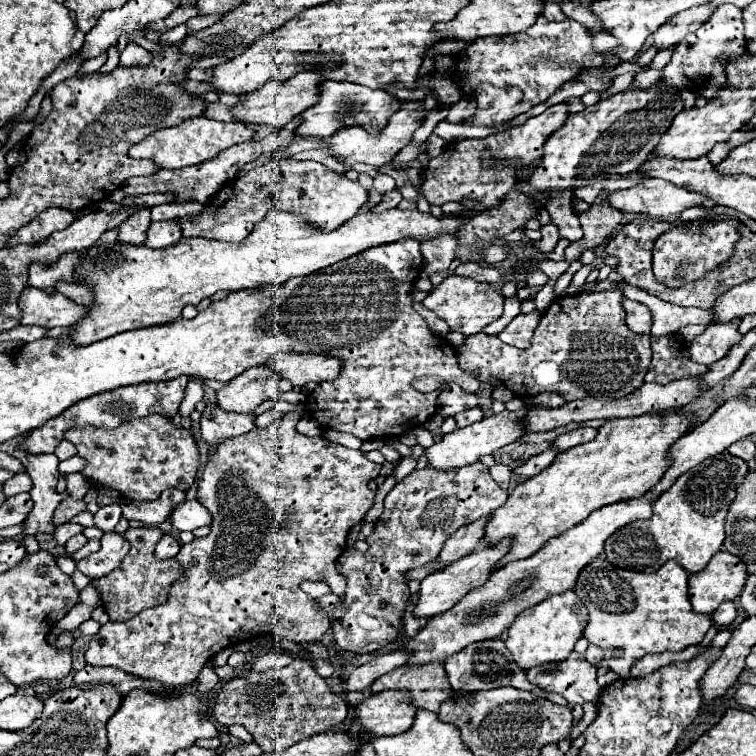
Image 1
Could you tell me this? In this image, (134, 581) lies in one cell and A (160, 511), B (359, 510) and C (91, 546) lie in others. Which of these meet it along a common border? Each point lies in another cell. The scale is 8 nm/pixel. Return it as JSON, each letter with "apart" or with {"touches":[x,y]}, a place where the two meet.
{"A":{"touches":[150,525]},"B":{"touches":[159,604]},"C":"apart"}

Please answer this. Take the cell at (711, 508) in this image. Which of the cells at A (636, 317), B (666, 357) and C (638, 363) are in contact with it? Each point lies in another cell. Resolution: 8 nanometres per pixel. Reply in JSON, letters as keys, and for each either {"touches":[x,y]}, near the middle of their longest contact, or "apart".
{"A":"apart","B":"apart","C":"apart"}

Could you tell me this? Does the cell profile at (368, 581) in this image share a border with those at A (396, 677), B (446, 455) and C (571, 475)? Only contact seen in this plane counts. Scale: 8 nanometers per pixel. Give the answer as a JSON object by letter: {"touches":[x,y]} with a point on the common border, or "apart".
{"A":"apart","B":{"touches":[451,469]},"C":{"touches":[499,506]}}

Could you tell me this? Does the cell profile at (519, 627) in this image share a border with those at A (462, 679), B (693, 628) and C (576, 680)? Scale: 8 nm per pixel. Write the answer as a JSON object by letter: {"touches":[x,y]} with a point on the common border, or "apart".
{"A":{"touches":[513,658]},"B":{"touches":[585,607]},"C":{"touches":[550,661]}}

